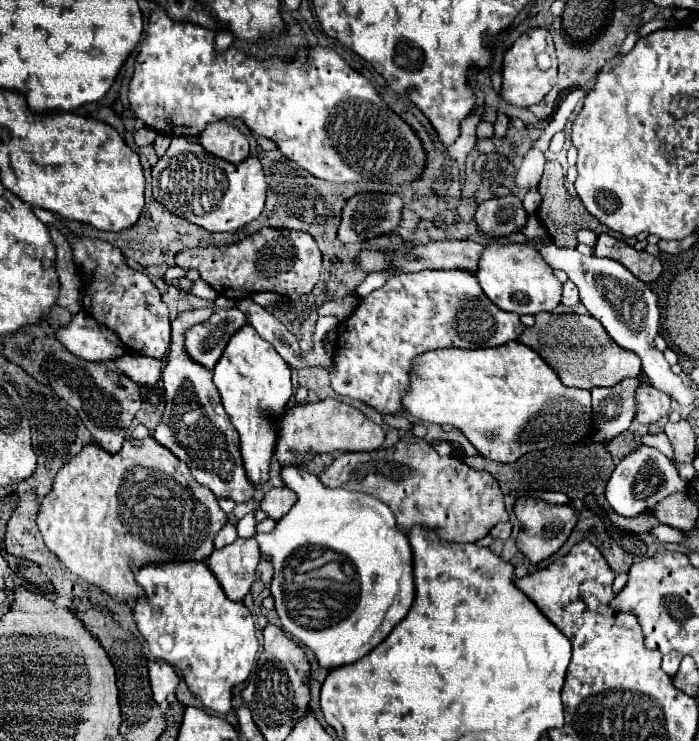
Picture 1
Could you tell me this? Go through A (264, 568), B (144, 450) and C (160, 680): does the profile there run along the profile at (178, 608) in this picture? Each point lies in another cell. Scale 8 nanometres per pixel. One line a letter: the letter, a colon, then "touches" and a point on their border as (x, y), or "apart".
A: apart
B: touches (157, 563)
C: touches (170, 664)

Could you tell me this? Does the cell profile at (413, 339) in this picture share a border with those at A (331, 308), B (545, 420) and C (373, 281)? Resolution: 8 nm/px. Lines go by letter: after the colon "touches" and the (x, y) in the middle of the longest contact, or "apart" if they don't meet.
A: touches (353, 312)
B: touches (445, 347)
C: touches (381, 286)

